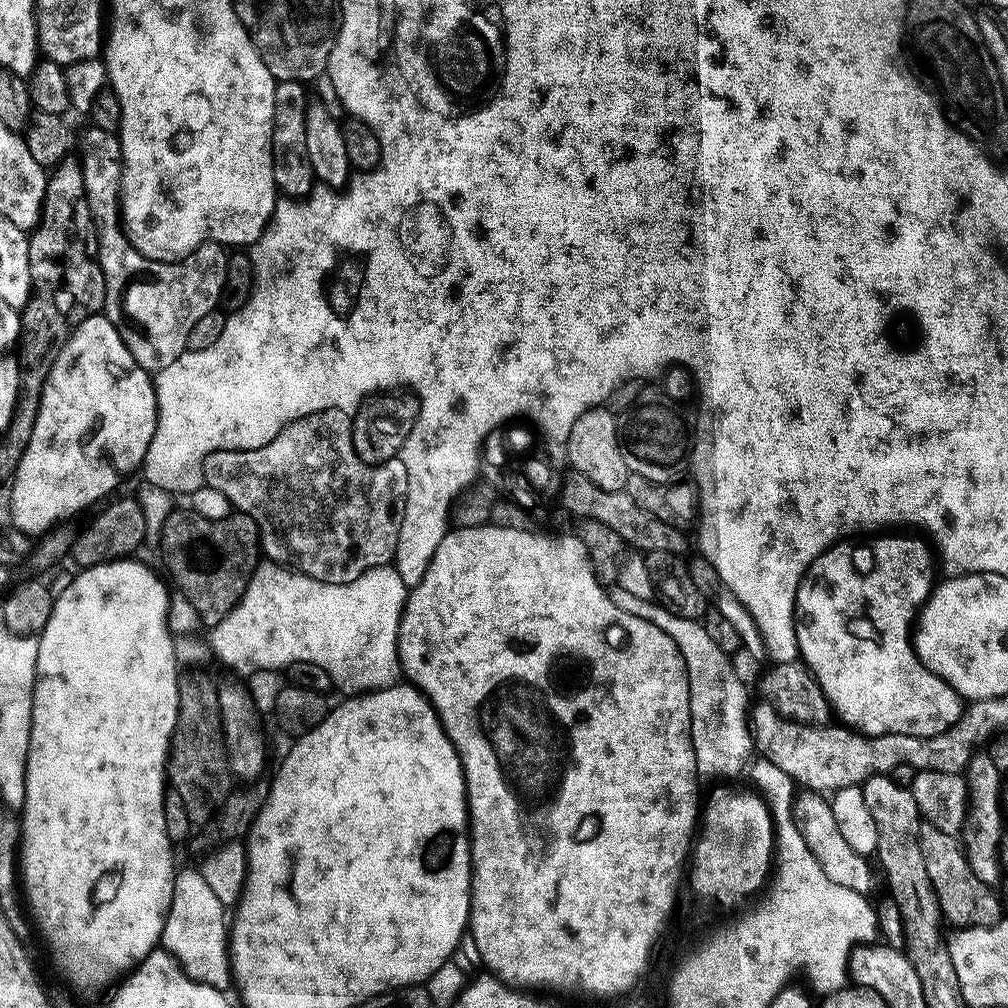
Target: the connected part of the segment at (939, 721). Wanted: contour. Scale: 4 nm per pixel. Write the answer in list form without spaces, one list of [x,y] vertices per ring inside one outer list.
[[[880,534],[877,540],[868,540],[865,544],[848,544],[852,542],[836,542],[833,543],[831,548],[826,549],[826,551],[821,554],[817,560],[813,562],[809,568],[804,572],[804,577],[802,578],[802,582],[798,586],[798,590],[796,591],[796,633],[798,634],[798,646],[800,647],[800,655],[799,659],[803,661],[803,663],[807,664],[808,669],[810,671],[816,673],[816,680],[823,686],[824,692],[827,694],[827,698],[832,703],[833,711],[835,715],[840,716],[839,723],[841,725],[847,726],[857,732],[862,732],[866,736],[881,736],[882,734],[910,734],[911,736],[937,736],[938,734],[942,734],[946,731],[950,726],[954,726],[956,722],[958,722],[960,716],[962,716],[966,709],[966,704],[961,697],[950,694],[949,686],[942,678],[938,678],[934,673],[923,664],[918,658],[918,654],[916,653],[916,649],[914,647],[914,636],[909,629],[913,627],[914,621],[917,619],[918,613],[927,603],[929,596],[932,595],[934,584],[928,581],[928,579],[932,576],[932,568],[928,563],[932,560],[932,552],[928,549],[928,544],[924,540],[919,540],[916,536],[888,536],[892,534]]]

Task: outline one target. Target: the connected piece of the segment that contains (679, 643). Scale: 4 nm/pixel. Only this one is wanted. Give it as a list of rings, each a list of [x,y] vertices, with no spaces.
[[[617,582],[607,589],[610,602],[634,618],[650,621],[674,642],[676,651],[684,661],[684,675],[688,677],[688,701],[692,719],[692,749],[696,752],[697,773],[708,776],[736,776],[749,767],[754,756],[754,745],[749,727],[746,725],[746,711],[750,706],[748,692],[732,669],[729,653],[718,650],[706,634],[700,620],[687,620],[670,614],[658,602],[634,598],[622,590]]]

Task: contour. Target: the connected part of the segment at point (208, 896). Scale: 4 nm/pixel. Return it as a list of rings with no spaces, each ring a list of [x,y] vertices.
[[[195,867],[184,868],[175,873],[172,881],[172,900],[164,913],[163,928],[160,931],[160,944],[163,951],[176,959],[180,969],[191,980],[199,984],[205,984],[211,988],[227,989],[227,984],[233,983],[234,977],[230,967],[230,924],[226,919],[226,909],[222,902],[218,902],[217,896],[210,890],[206,878]]]

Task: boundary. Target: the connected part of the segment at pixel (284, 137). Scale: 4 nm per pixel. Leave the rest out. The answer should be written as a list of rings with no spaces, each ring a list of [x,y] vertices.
[[[281,80],[274,90],[272,118],[272,169],[277,193],[284,198],[304,198],[314,185],[310,158],[306,154],[306,118],[310,111],[308,92],[299,80]]]

